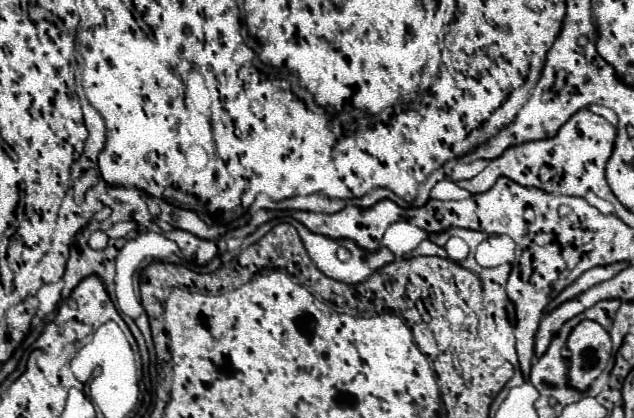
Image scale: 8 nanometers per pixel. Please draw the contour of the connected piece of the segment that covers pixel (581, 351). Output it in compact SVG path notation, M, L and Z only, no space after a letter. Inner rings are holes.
M590 319L580 321L570 337L570 383L572 387L586 391L588 385L606 369L608 361L612 359L612 341L608 331Z

